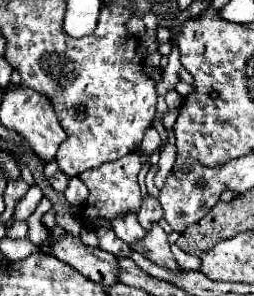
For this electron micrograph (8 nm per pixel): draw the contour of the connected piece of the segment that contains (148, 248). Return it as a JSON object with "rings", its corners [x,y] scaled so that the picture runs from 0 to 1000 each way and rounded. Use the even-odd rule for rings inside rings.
{"rings":[[[602,757],[594,777],[571,784],[571,804],[531,818],[524,845],[555,851],[563,865],[579,865],[594,885],[610,885],[626,899],[650,899],[650,905],[689,912],[689,919],[705,912],[705,899],[673,858],[673,831],[657,818],[657,791],[626,757]]]}

